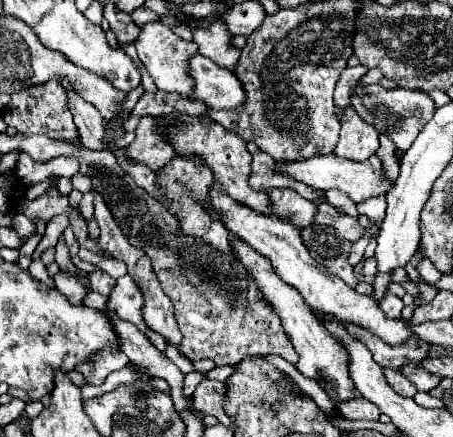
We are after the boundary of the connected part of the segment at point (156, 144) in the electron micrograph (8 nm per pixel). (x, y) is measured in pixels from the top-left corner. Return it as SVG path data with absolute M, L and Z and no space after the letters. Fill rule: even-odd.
M148 115L140 119L140 125L136 129L136 139L130 145L130 149L126 149L126 157L132 163L144 163L154 173L158 173L166 165L166 161L174 157L174 149L170 149L170 145L166 145L162 137L154 137L150 121L152 117Z

